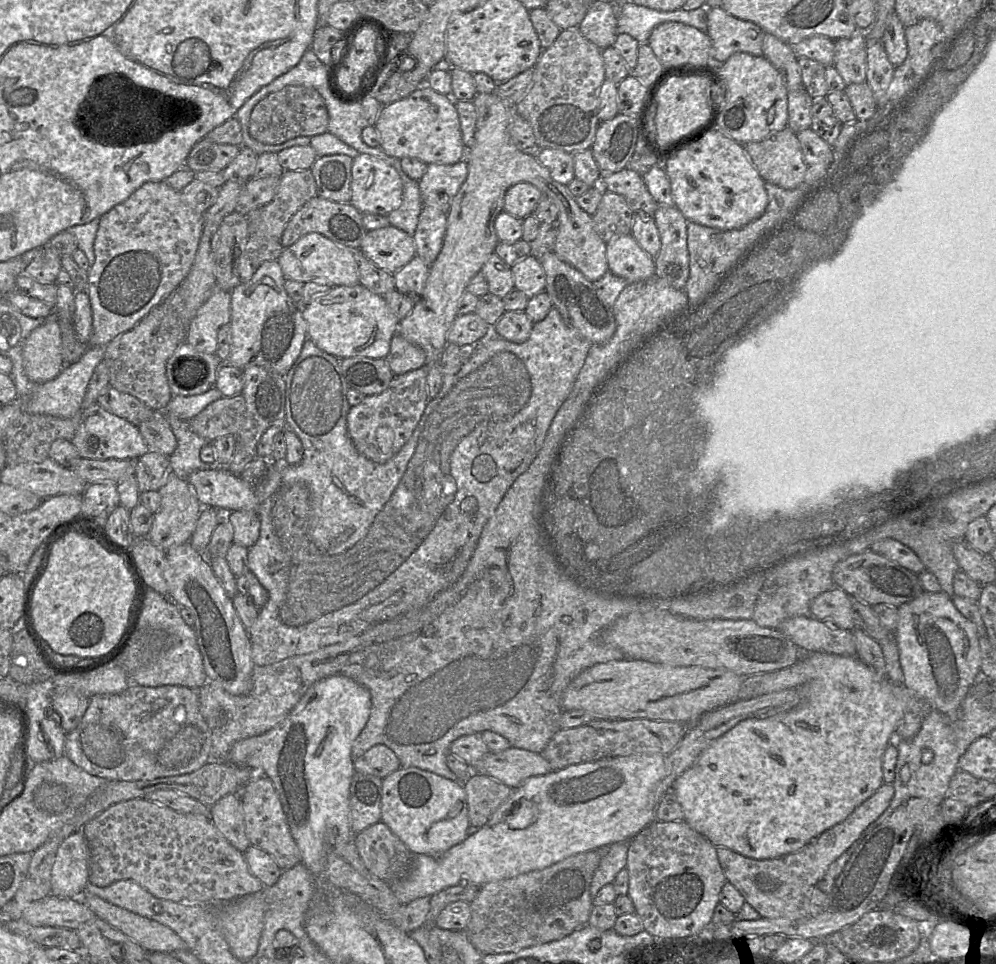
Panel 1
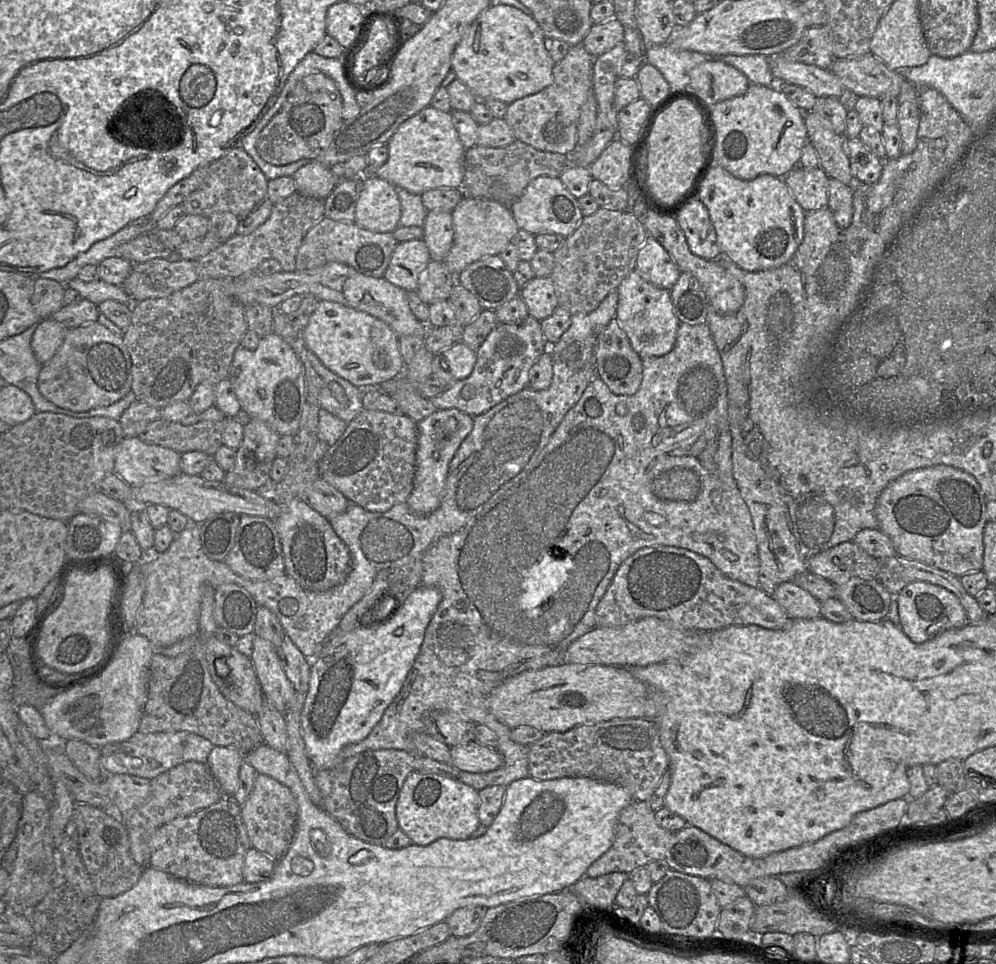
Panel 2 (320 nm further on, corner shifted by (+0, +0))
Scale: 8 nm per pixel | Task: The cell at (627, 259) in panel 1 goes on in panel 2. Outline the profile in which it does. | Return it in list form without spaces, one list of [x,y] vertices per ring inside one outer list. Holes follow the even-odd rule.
[[[633,270],[617,287],[617,292],[616,320],[633,350],[641,359],[669,353],[675,345],[680,324],[673,310],[669,291],[644,280],[636,270]]]

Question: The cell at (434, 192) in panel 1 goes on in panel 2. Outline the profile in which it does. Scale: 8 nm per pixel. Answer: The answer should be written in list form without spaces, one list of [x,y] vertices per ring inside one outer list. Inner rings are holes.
[[[427,211],[422,228],[431,260],[444,261],[454,240],[452,213]]]

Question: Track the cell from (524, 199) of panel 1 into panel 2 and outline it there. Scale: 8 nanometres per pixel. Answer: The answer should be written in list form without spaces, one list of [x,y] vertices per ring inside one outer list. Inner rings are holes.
[[[539,176],[533,179],[510,206],[519,229],[533,235],[554,233],[563,237],[571,235],[583,218],[578,200],[556,177]]]

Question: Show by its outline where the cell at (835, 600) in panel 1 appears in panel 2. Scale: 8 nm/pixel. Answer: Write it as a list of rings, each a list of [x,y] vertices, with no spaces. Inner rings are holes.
[[[793,581],[781,583],[773,597],[792,620],[821,617],[821,602]]]

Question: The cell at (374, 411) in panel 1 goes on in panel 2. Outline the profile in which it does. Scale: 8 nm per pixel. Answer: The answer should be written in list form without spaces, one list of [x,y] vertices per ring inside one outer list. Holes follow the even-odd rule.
[[[528,315],[520,323],[499,323],[476,351],[476,362],[471,374],[447,386],[446,390],[430,399],[437,409],[458,409],[472,417],[529,386],[529,371],[542,353],[548,350],[540,321]]]

